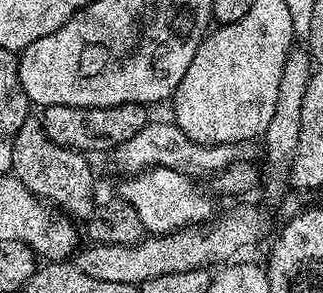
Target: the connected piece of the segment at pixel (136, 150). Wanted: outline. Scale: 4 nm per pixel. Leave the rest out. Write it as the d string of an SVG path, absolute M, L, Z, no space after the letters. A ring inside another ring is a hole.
M151 120L143 128L143 132L138 132L137 135L131 136L131 140L115 147L111 157L114 164L122 170L122 175L136 176L144 174L146 170L162 166L177 170L180 174L192 175L193 170L202 170L203 173L209 174L208 176L216 176L219 171L226 170L238 157L238 147L234 143L204 146L191 140L191 136L187 136L187 132L183 132L176 121L168 121Z

